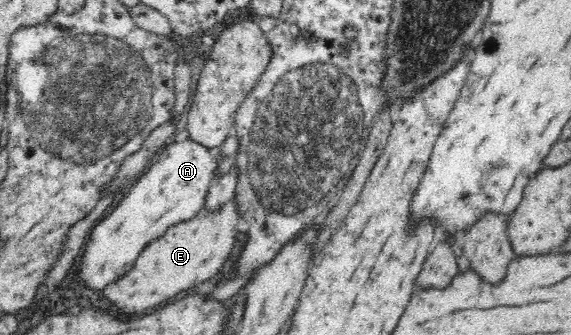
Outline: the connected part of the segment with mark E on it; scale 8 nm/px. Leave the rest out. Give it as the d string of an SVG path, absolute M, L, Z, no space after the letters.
M234 201L222 205L215 213L202 208L195 217L169 227L159 239L152 241L139 254L133 271L111 283L103 291L103 297L123 315L143 313L145 309L167 301L175 293L217 275L217 271L229 259L237 237L245 231L247 223L241 220Z

